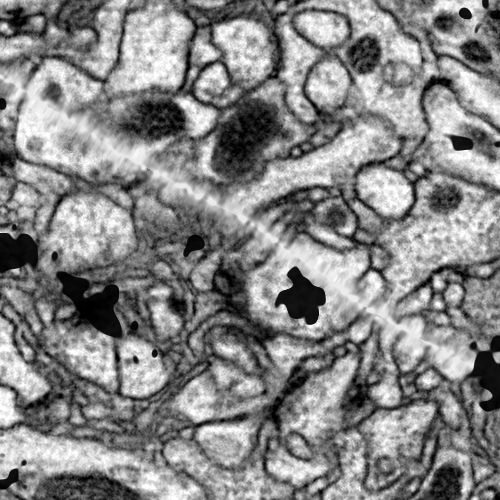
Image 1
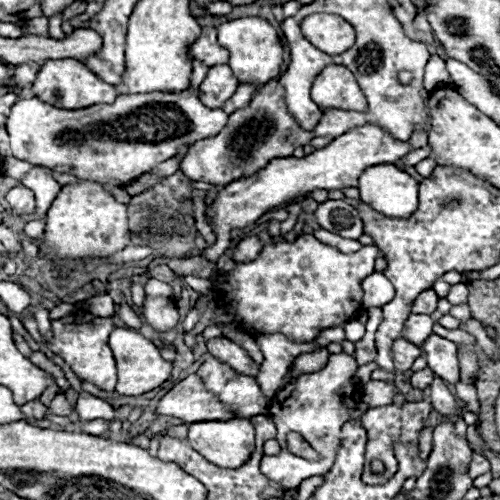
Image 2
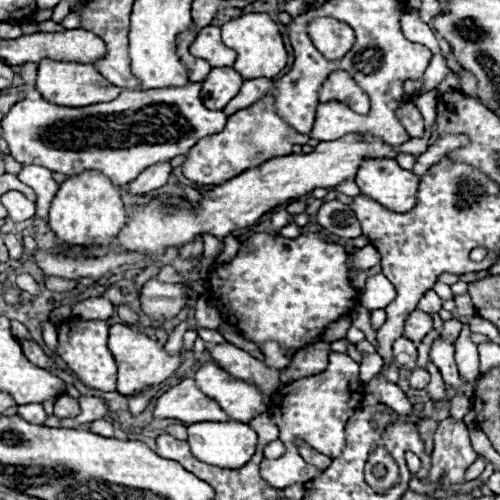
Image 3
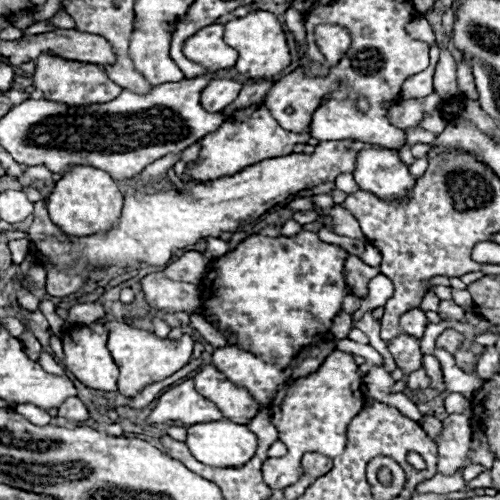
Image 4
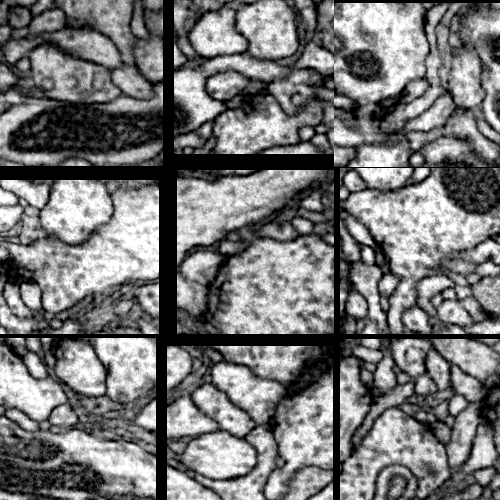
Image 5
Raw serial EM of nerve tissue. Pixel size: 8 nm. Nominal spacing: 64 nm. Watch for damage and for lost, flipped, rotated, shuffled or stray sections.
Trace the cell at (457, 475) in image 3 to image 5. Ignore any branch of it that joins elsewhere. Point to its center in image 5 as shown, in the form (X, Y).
(464, 431)

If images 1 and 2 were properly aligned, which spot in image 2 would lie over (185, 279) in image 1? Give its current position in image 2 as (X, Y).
(181, 276)

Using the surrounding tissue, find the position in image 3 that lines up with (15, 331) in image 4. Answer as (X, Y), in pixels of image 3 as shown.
(15, 331)

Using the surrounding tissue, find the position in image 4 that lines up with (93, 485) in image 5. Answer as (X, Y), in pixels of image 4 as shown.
(104, 480)

